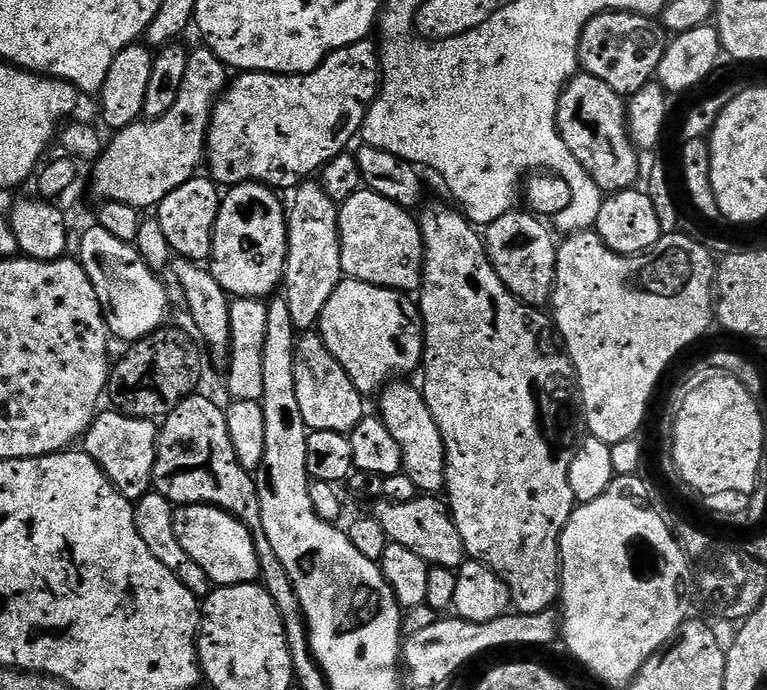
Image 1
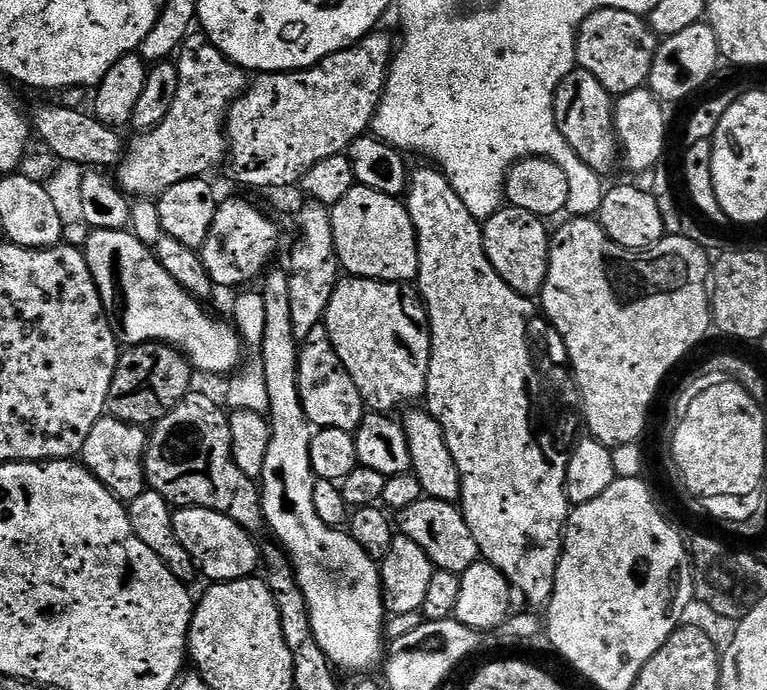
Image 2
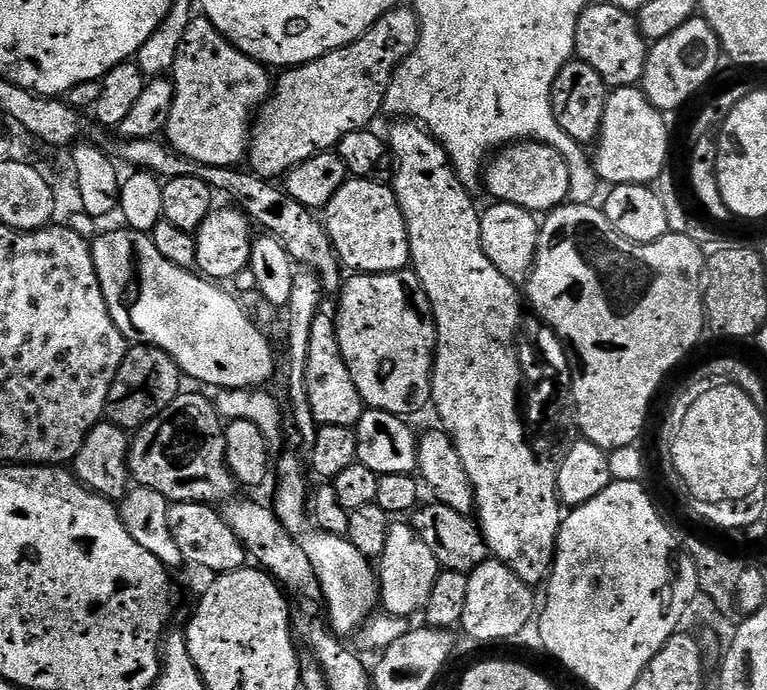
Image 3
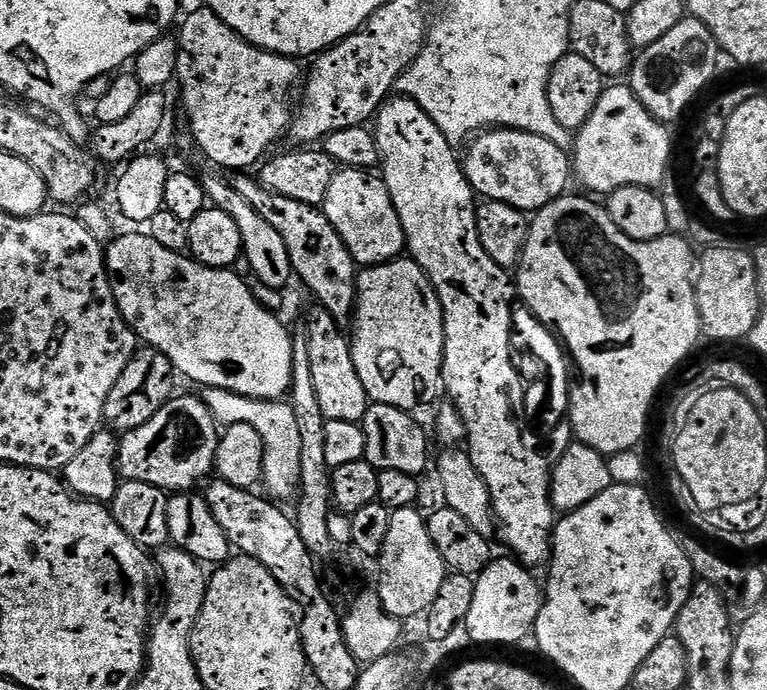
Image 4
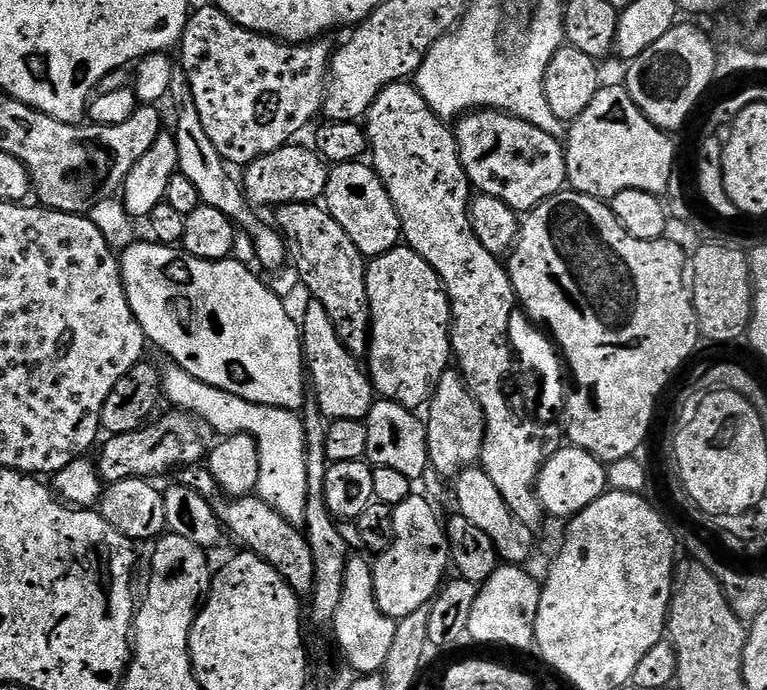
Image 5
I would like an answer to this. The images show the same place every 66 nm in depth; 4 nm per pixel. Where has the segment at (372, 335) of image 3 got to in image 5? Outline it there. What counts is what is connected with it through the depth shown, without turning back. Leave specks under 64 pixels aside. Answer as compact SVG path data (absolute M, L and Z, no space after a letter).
M397 246L386 254L371 257L367 261L364 273L372 315L372 339L368 341L366 371L373 389L385 400L393 400L413 410L419 409L419 404L421 406L428 404L436 384L450 368L450 361L454 356L452 303L444 293L444 284L434 266L430 266L430 262L422 258L422 254L418 254L410 247Z

